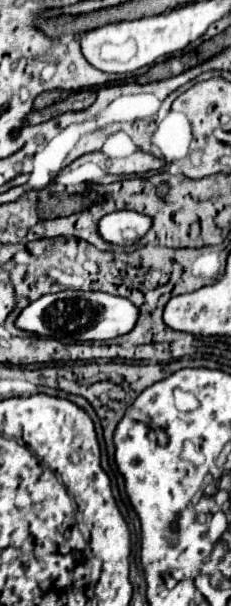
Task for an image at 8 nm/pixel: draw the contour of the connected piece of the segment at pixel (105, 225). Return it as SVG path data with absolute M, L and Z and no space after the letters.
M121 210L111 212L101 218L99 234L103 240L117 244L117 246L131 246L139 238L143 238L151 228L151 218L139 214L135 210Z

